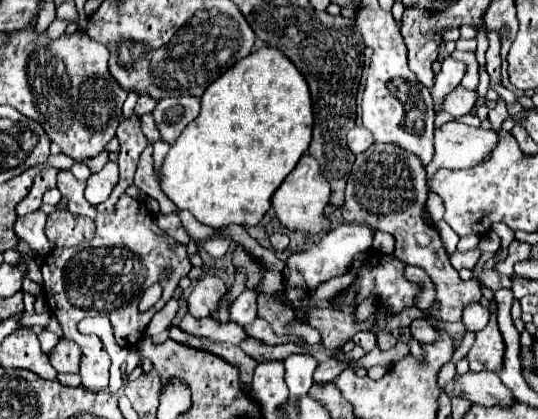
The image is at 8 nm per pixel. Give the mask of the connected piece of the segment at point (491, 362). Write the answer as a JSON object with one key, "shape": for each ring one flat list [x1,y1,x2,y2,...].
{"shape":[[492,302,490,306,490,322,484,330,476,334,476,342,468,352,468,362,472,372,482,372,482,370,492,370,500,372,504,368,504,352,506,344,500,334,496,314,494,314,496,304]]}

